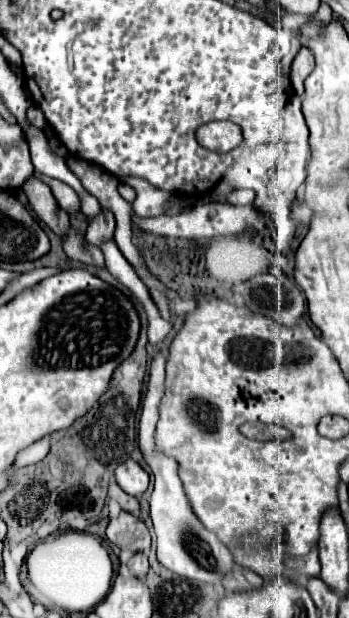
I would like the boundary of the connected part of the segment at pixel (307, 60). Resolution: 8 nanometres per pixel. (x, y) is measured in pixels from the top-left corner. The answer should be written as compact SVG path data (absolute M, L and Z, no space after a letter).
M299 50L297 56L293 58L291 64L291 86L295 88L295 94L301 96L303 94L303 80L313 72L313 54L309 54L309 50Z

